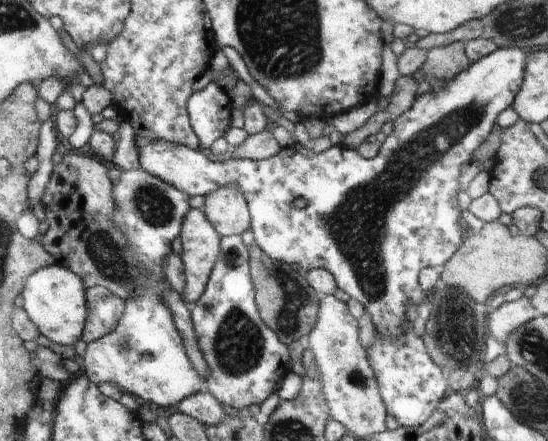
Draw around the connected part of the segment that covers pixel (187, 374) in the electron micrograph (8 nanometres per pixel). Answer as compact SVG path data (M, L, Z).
M142 168L121 171L117 182L112 183L112 199L114 209L111 220L121 229L126 240L127 250L131 255L131 268L137 272L135 293L123 300L125 306L117 326L109 334L99 340L88 343L84 354L84 373L89 380L99 383L116 384L123 393L139 397L160 406L174 406L182 400L200 392L208 392L207 382L195 372L190 358L187 357L186 346L179 330L175 326L175 318L161 300L161 282L166 282L164 262L173 252L170 244L178 238L183 228L184 214L190 210L190 196L174 186L168 185L159 177L154 177Z

